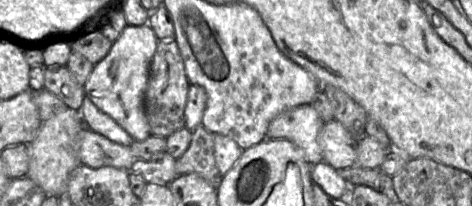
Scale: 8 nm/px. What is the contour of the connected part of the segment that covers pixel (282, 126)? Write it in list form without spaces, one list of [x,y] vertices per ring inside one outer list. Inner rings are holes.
[[[304,104],[276,116],[268,126],[267,138],[291,141],[303,152],[306,161],[314,165],[323,161],[320,146],[323,124],[317,110]]]

